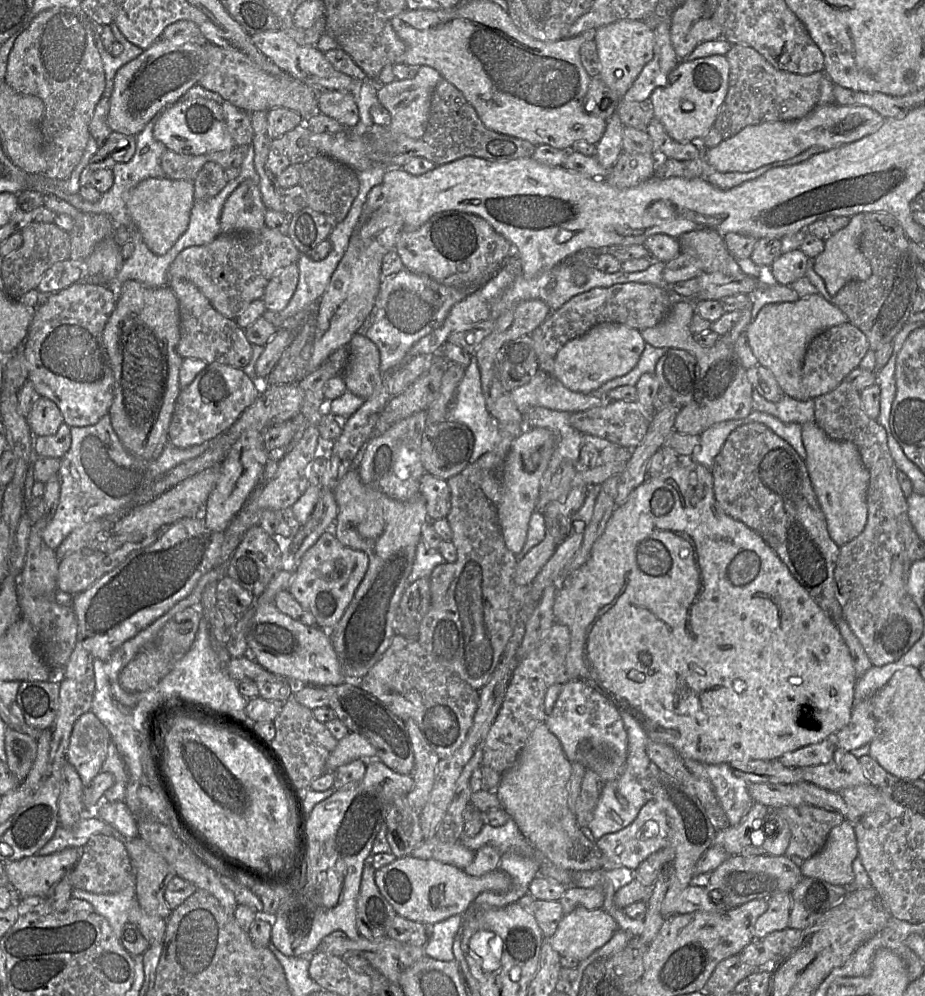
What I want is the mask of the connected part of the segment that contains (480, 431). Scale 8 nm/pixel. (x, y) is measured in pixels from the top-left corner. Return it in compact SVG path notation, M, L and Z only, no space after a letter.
M471 357L465 375L457 387L447 421L462 423L472 432L474 445L469 464L475 463L482 455L493 450L500 441L498 424L486 407L475 357Z

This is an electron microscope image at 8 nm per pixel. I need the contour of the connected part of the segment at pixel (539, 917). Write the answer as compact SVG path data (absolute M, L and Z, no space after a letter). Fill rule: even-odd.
M529 893L515 901L527 909L536 919L544 937L551 937L563 918L563 908L559 900L540 900Z

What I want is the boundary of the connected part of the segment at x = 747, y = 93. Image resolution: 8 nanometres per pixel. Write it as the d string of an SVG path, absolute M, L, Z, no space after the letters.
M743 44L732 45L725 56L730 66L728 91L713 125L698 143L703 149L715 147L747 126L801 119L819 104L824 71L807 75L780 71L755 49Z

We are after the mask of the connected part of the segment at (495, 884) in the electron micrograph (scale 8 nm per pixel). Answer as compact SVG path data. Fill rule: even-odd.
M412 856L397 858L376 870L375 883L397 915L425 925L463 915L484 891L505 893L512 887L511 877L498 868L482 876L470 876L455 866Z

